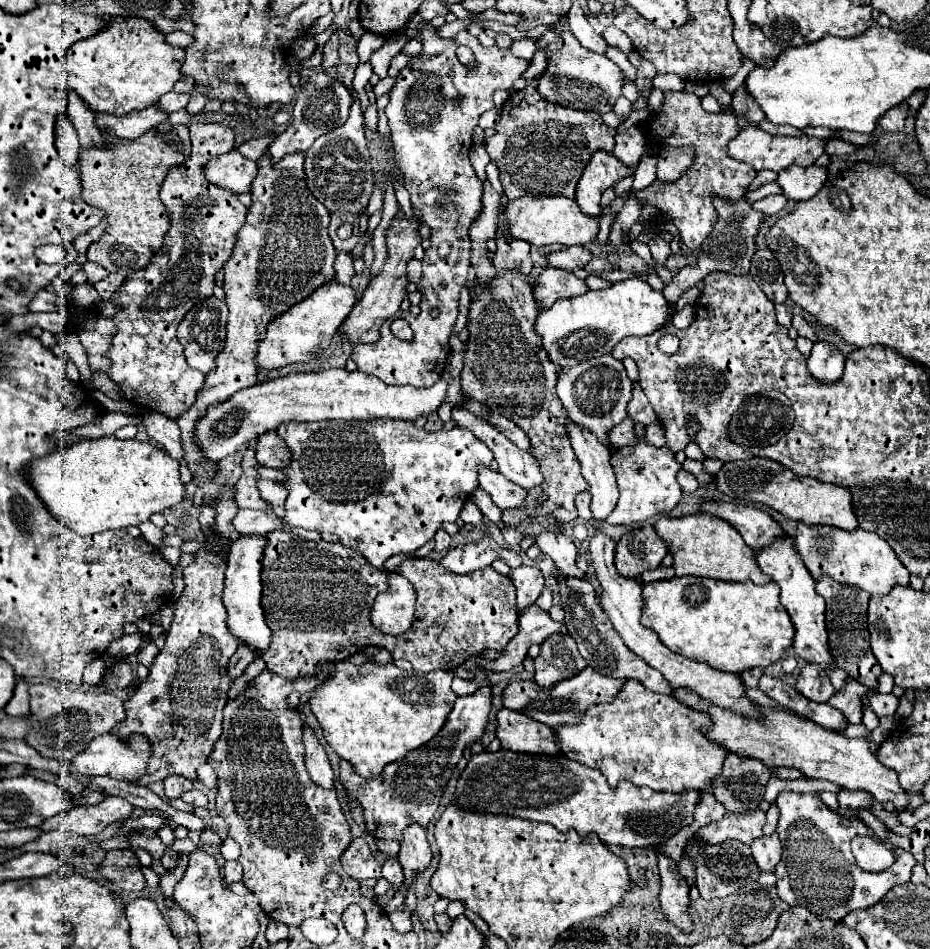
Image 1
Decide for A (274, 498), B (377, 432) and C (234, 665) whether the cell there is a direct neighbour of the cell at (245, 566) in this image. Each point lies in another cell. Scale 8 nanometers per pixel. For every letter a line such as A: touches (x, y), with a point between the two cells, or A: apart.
A: apart
B: touches (253, 535)
C: touches (249, 648)

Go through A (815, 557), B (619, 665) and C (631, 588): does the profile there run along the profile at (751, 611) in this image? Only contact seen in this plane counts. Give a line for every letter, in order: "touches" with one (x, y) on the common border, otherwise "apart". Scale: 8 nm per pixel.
A: apart
B: apart
C: touches (671, 649)

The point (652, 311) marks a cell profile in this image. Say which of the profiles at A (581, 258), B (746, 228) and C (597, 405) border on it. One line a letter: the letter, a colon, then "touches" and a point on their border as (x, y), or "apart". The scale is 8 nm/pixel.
A: apart
B: touches (667, 298)
C: touches (584, 360)

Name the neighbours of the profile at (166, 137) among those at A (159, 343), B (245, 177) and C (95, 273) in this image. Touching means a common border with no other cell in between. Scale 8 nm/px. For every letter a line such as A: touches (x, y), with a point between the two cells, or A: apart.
A: touches (164, 206)
B: apart
C: touches (99, 264)

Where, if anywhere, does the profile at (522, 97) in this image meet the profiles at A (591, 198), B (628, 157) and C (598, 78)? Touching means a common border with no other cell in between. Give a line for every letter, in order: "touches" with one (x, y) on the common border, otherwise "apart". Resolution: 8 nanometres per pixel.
A: touches (586, 166)
B: touches (613, 143)
C: touches (562, 104)

